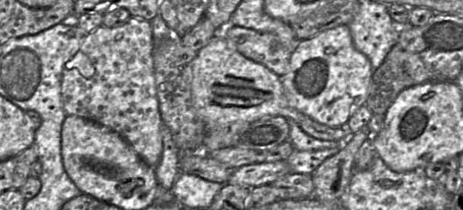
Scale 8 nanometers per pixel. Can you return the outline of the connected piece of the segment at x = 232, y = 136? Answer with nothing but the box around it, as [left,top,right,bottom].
[190,35,353,153]

